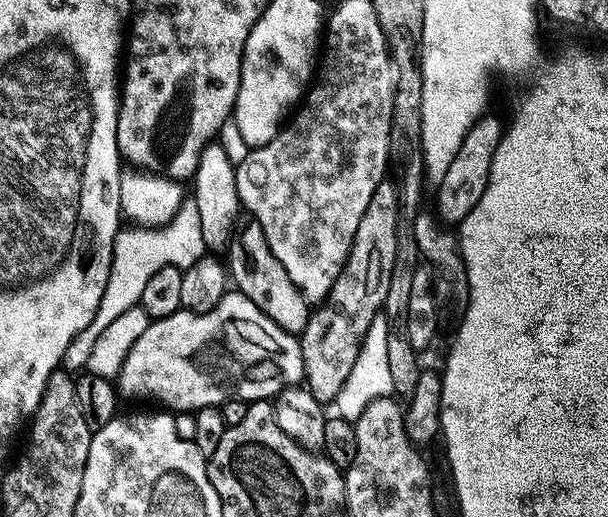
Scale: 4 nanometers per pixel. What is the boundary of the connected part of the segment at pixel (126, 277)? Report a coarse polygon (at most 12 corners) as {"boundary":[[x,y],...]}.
{"boundary":[[195,199],[161,228],[125,227],[106,294],[66,348],[63,371],[87,369],[102,330],[139,305],[146,278],[205,255]]}

